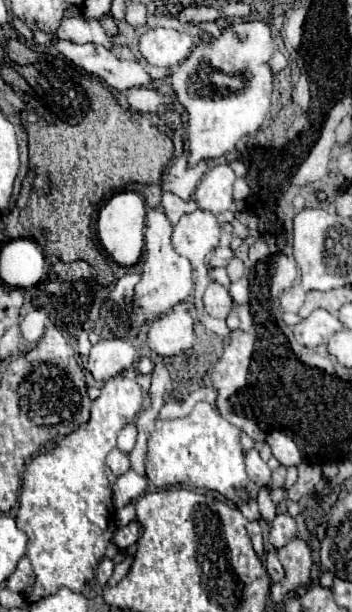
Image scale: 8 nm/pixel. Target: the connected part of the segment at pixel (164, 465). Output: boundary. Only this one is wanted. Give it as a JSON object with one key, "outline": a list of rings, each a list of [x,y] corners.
{"outline":[[[206,401],[198,403],[188,417],[158,419],[148,439],[146,477],[158,489],[164,487],[196,487],[212,489],[230,499],[248,521],[258,521],[260,511],[256,503],[258,487],[248,479],[244,469],[244,453],[240,445],[240,427],[224,419],[218,409]]]}

